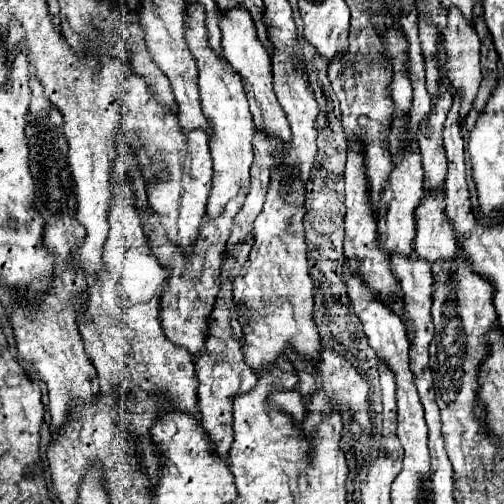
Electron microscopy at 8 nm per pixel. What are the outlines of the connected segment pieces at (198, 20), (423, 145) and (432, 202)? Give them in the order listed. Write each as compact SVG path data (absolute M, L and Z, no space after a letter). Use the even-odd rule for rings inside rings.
M189 4L189 18L187 18L187 44L197 58L199 64L199 90L201 90L201 106L203 112L207 112L209 120L213 120L215 138L209 140L209 150L213 158L213 188L211 188L211 200L207 202L207 216L219 218L223 214L225 204L237 196L241 190L245 194L251 186L251 164L253 164L253 136L255 136L255 124L253 116L249 112L247 94L243 88L243 82L235 72L231 72L231 66L215 56L215 52L209 46L209 36L205 28L205 16L203 8L195 8L195 4Z
M443 96L439 104L433 104L433 112L423 122L419 134L419 152L423 158L423 186L425 192L441 192L447 176L447 156L443 148L443 122L451 110L451 96Z
M425 196L423 204L417 208L417 236L415 236L415 252L421 260L435 262L451 262L457 252L455 236L451 236L451 228L447 228L447 218L443 216L443 196Z

